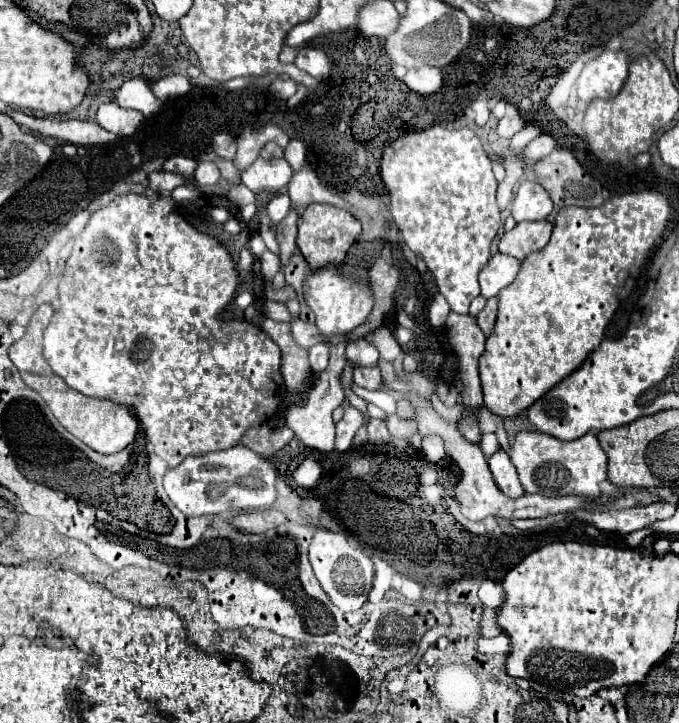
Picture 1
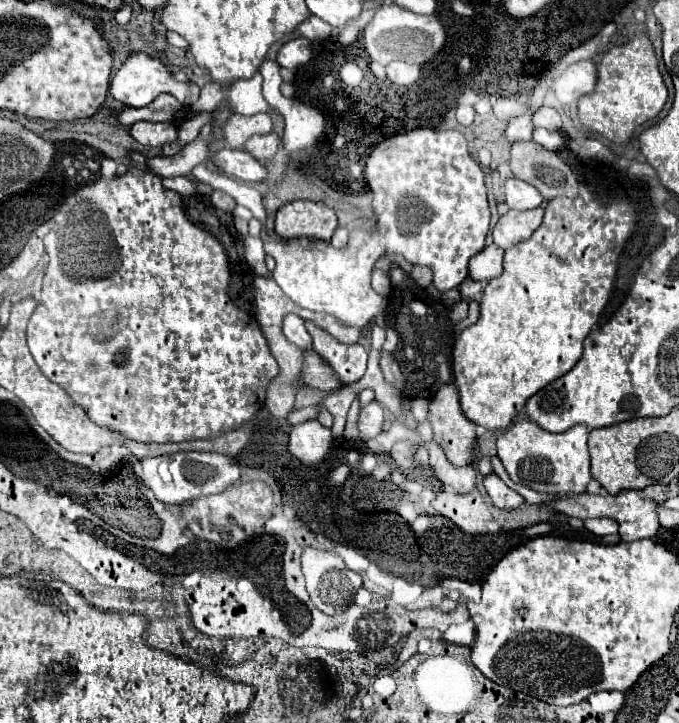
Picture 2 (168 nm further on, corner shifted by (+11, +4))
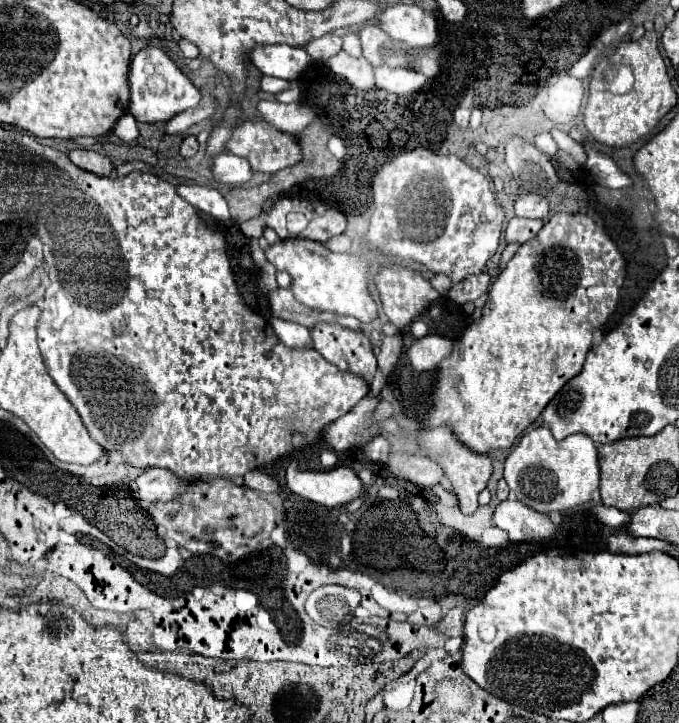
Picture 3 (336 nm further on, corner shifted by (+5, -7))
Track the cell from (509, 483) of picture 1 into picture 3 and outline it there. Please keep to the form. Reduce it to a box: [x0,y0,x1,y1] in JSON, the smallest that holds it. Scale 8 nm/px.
[494,501,556,543]

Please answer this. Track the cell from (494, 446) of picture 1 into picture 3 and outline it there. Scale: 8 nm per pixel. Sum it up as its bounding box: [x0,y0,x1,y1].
[591,504,631,528]

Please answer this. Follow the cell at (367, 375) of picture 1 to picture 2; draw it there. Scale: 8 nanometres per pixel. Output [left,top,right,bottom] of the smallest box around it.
[304,320,368,384]

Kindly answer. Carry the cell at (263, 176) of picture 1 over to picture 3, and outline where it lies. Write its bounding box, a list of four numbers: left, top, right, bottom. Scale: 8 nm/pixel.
[210,153,252,185]

